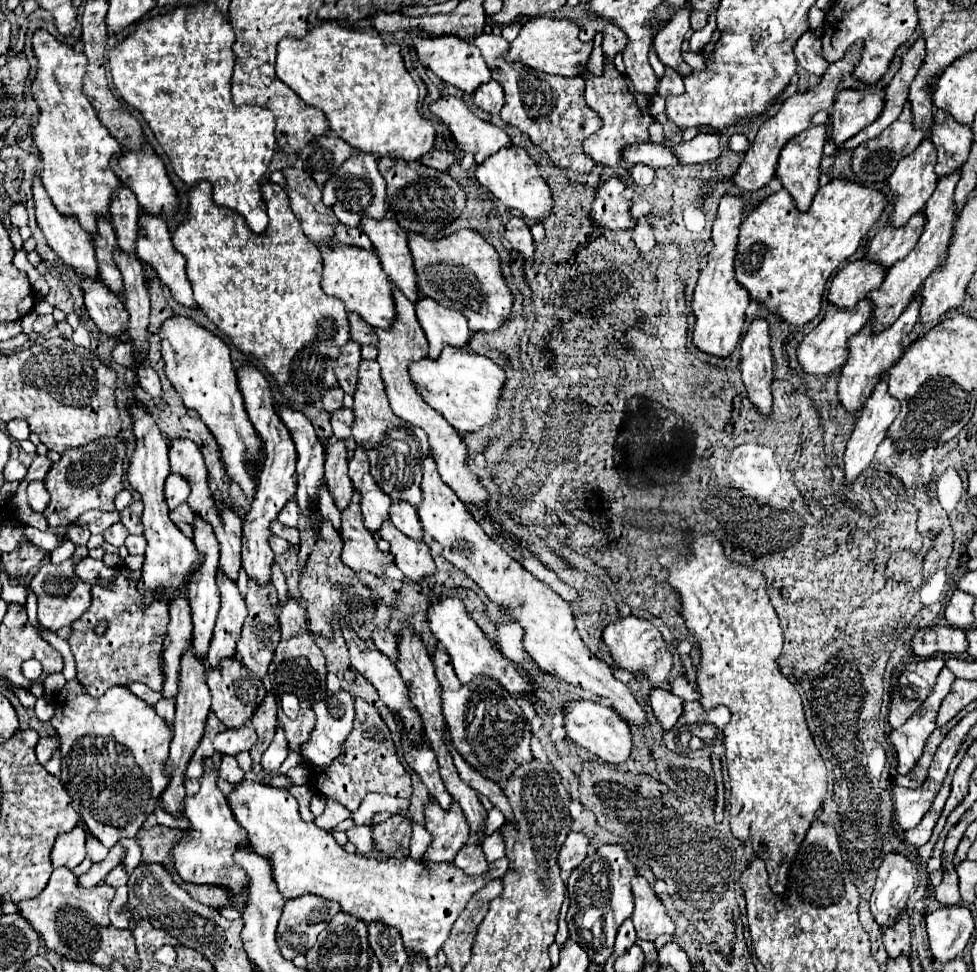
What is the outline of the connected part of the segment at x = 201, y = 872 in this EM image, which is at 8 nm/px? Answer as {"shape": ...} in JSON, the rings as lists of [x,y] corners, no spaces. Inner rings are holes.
{"shape":[[[220,758],[212,760],[212,766],[202,766],[204,774],[200,778],[200,792],[196,796],[188,796],[184,800],[184,816],[190,820],[190,830],[188,838],[174,846],[174,862],[178,874],[184,878],[184,882],[194,882],[194,884],[218,884],[218,886],[228,886],[234,896],[236,896],[236,906],[244,906],[246,902],[246,886],[248,886],[248,876],[244,870],[234,862],[232,854],[238,848],[238,844],[246,842],[244,828],[238,826],[228,798],[218,790],[216,780],[218,780],[218,768],[220,768]]]}

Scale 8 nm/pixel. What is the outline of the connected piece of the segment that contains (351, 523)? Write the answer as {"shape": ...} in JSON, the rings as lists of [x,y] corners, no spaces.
{"shape":[[[354,492],[352,502],[342,510],[342,532],[344,552],[342,562],[356,572],[370,572],[374,576],[384,576],[386,568],[394,564],[390,552],[380,552],[376,540],[362,524],[360,514],[360,494]]]}

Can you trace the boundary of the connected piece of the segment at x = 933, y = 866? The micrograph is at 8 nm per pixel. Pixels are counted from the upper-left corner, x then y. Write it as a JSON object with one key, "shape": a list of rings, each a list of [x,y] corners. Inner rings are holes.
{"shape":[[[946,832],[940,834],[938,842],[936,842],[936,848],[934,848],[934,854],[928,862],[928,872],[934,874],[934,872],[942,872],[942,850],[944,850],[944,840],[946,840]]]}

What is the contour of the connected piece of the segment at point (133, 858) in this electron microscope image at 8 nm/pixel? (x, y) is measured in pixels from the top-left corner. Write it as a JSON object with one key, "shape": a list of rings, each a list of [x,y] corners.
{"shape":[[[130,838],[130,840],[122,842],[122,844],[126,846],[124,866],[126,866],[126,870],[128,870],[128,872],[132,872],[132,870],[136,868],[136,864],[140,862],[140,856],[142,856],[142,852],[140,852],[140,844],[136,842],[136,838]]]}

